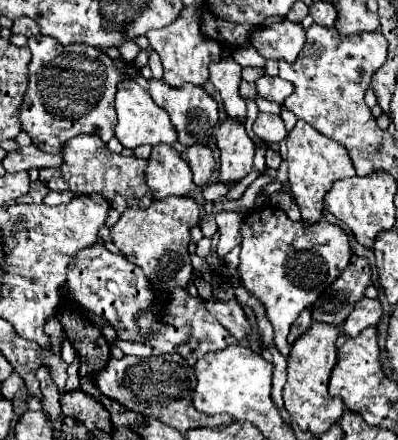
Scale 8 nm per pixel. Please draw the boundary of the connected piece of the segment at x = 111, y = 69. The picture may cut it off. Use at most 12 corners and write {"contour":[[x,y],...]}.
{"contour":[[31,37],[21,129],[45,153],[115,129],[129,63]]}

